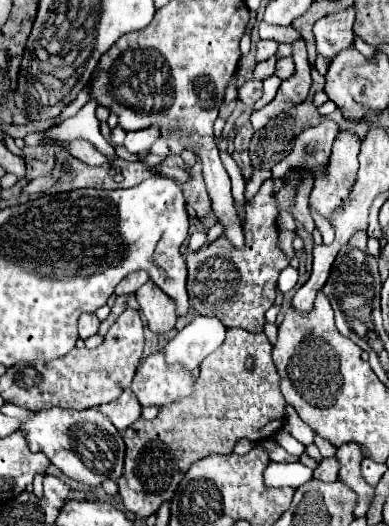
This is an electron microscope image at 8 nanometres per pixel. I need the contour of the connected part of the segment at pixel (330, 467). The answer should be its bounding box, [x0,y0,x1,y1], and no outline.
[314,458,338,482]

